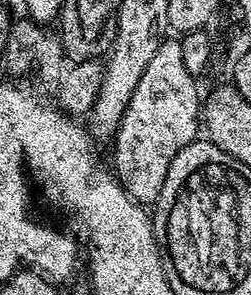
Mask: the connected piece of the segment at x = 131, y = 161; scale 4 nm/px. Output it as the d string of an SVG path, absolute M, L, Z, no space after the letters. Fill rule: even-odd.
M180 38L163 39L160 49L156 49L140 85L128 101L128 109L118 126L118 134L112 140L114 146L114 164L112 170L122 182L122 188L137 203L153 205L158 202L160 189L164 189L164 177L168 177L168 168L172 157L180 153L200 135L200 95L199 80L184 65Z

